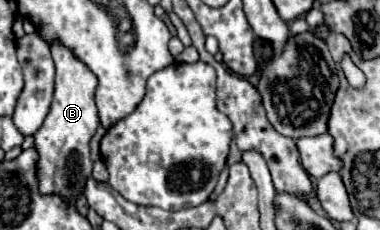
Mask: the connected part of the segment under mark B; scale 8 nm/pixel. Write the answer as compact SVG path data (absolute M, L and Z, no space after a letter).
M49 40L49 48L55 60L57 76L51 110L43 126L35 134L35 148L39 152L39 190L43 194L63 194L69 202L75 202L83 192L83 182L91 176L93 168L93 162L89 158L89 140L99 126L99 112L95 104L97 76L59 40Z

